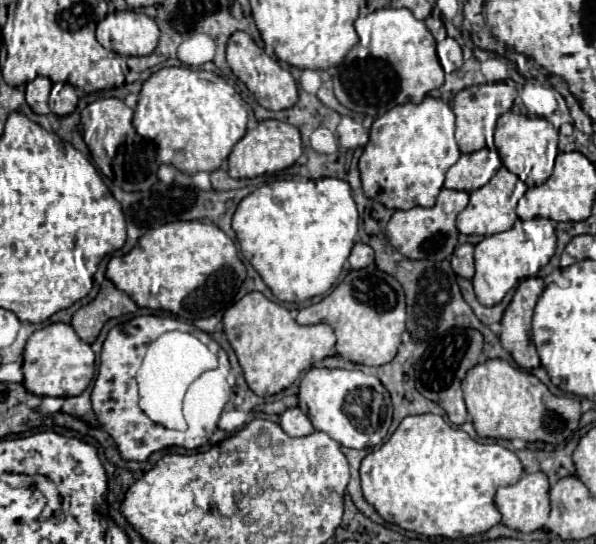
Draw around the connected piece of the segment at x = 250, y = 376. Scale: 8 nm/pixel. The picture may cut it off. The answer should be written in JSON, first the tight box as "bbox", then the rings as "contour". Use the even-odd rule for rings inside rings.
{"bbox":[224,293,336,397],"contour":[[[248,293],[226,309],[224,333],[238,357],[248,387],[260,397],[288,389],[302,371],[328,357],[336,343],[332,327],[326,323],[298,325],[286,307],[266,299],[262,293]]]}

